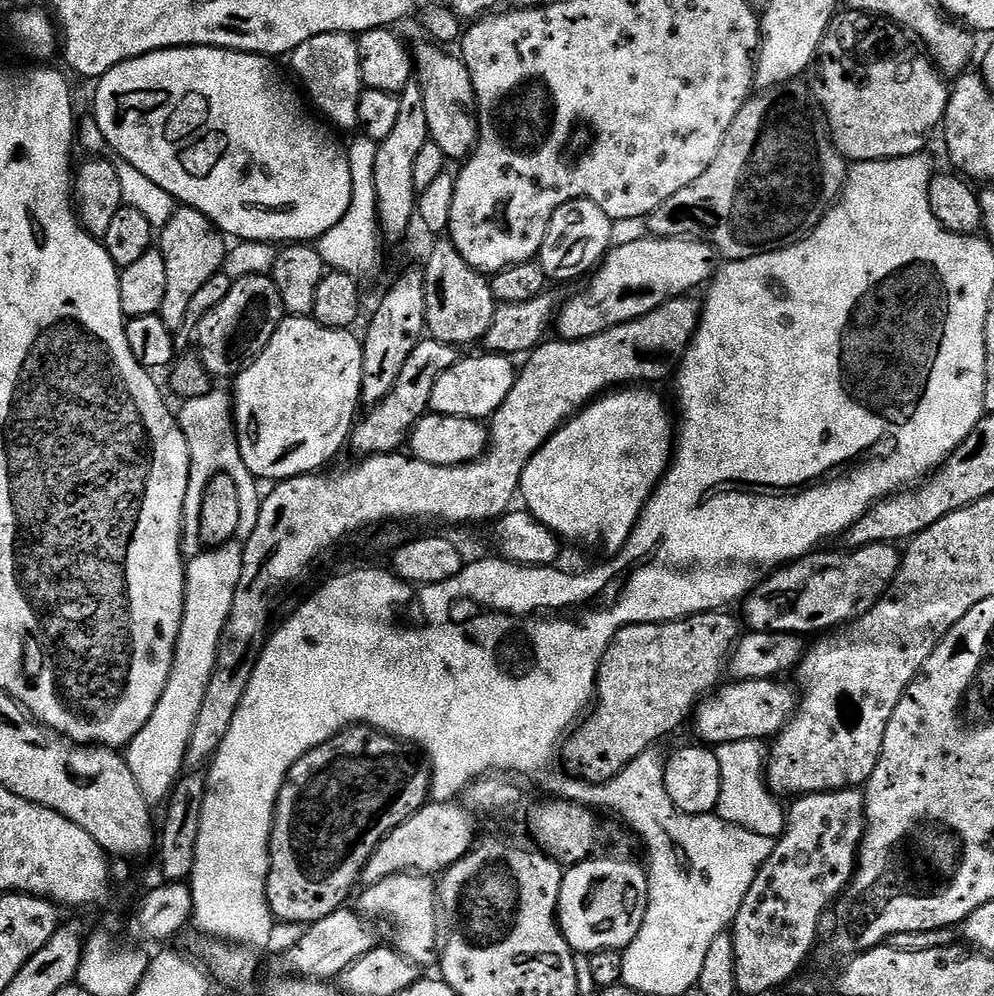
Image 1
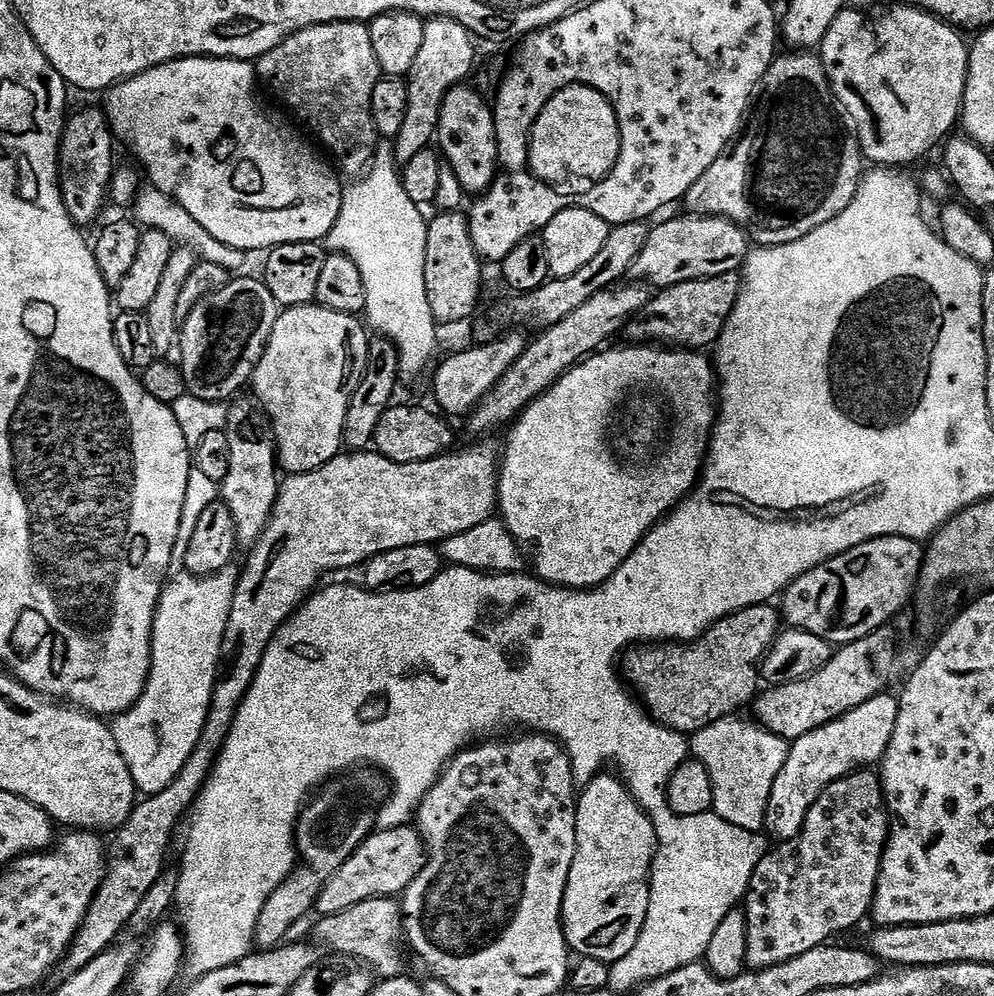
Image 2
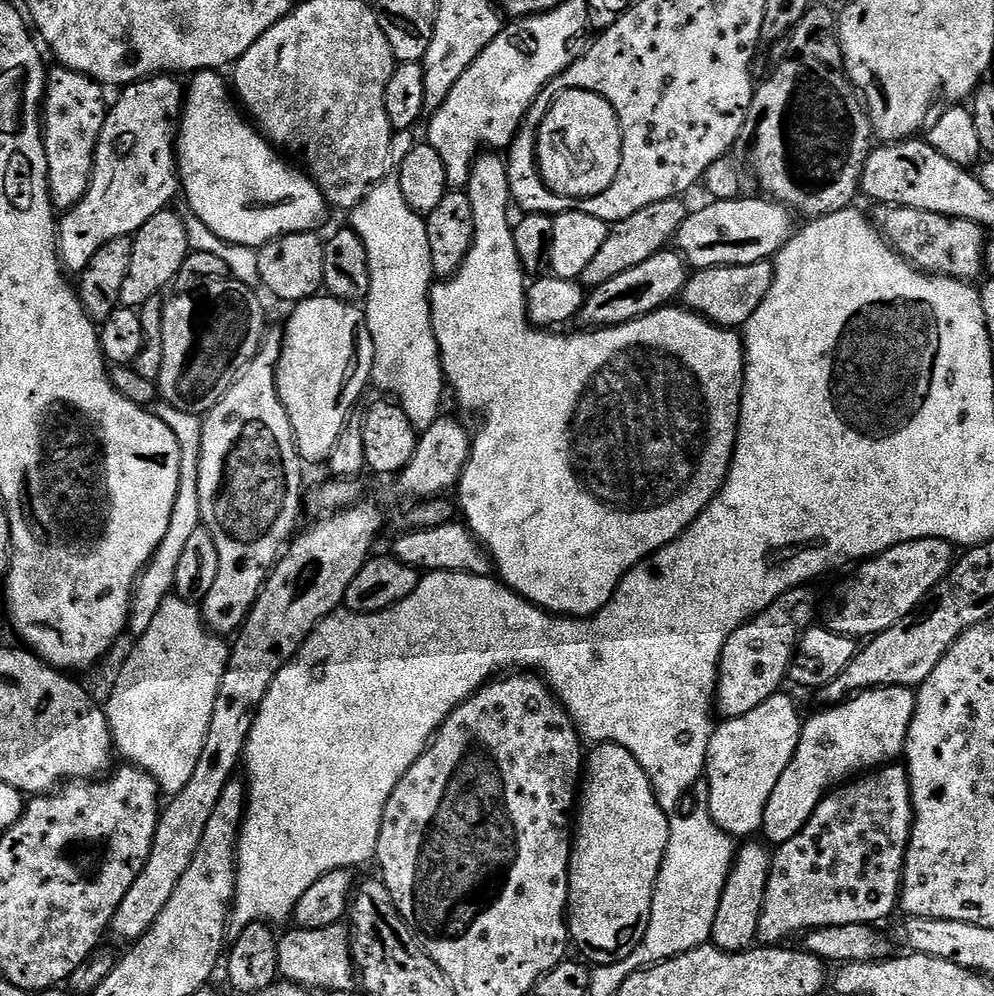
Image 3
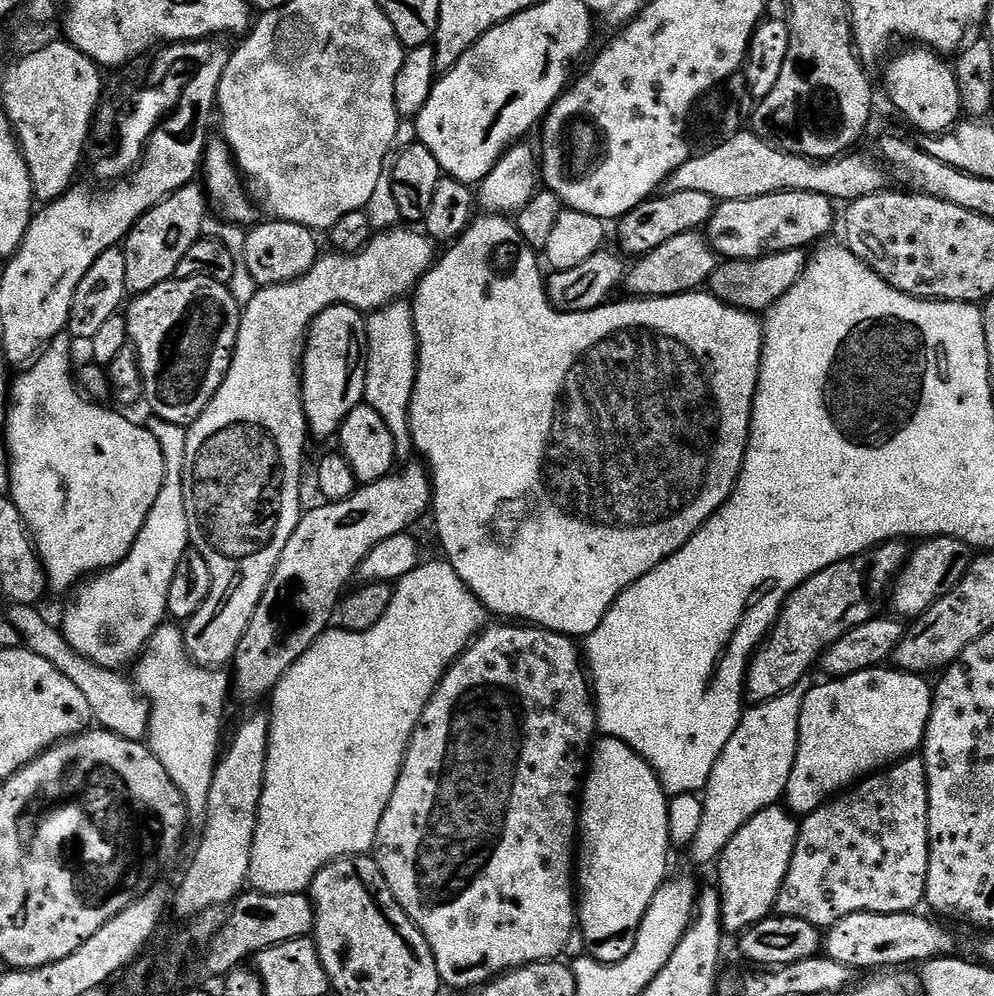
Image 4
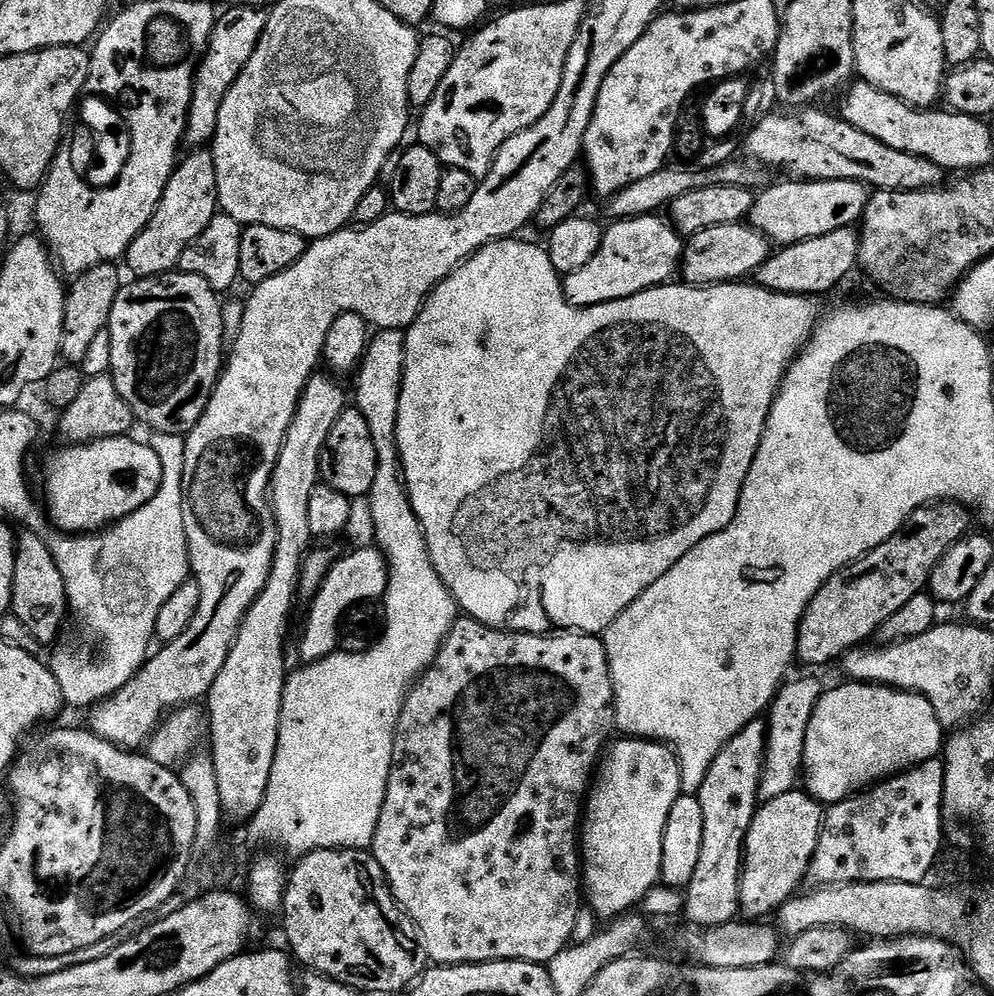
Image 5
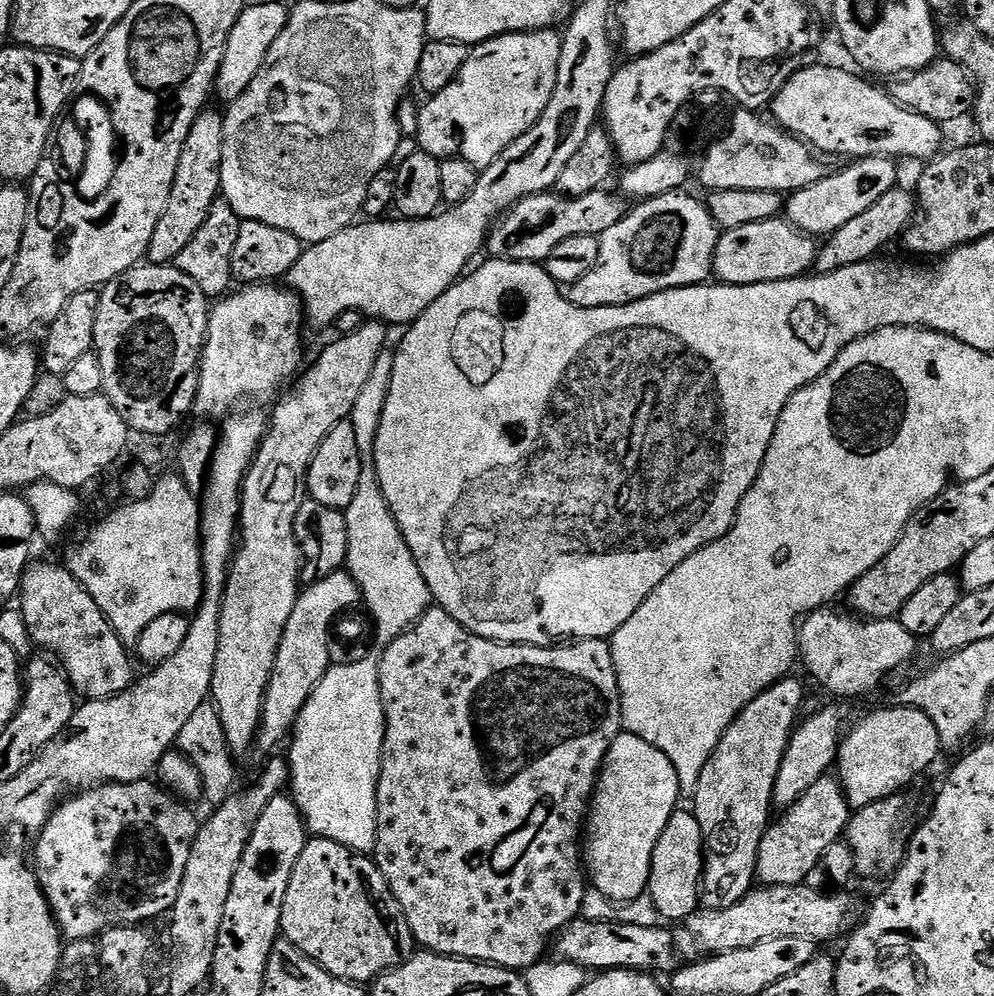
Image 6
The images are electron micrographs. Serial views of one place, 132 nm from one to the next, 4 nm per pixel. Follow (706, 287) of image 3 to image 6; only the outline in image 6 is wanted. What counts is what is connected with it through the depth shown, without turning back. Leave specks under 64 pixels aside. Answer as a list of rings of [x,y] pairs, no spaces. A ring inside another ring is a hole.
[[[903,186],[892,188],[886,194],[882,194],[882,198],[878,198],[878,202],[870,206],[870,210],[865,210],[863,214],[858,214],[858,218],[846,222],[846,226],[833,232],[819,245],[814,265],[815,271],[817,273],[833,272],[842,270],[842,266],[854,266],[879,257],[883,253],[880,251],[892,239],[903,237],[904,231],[912,223],[917,211],[915,195],[909,189],[907,192]]]

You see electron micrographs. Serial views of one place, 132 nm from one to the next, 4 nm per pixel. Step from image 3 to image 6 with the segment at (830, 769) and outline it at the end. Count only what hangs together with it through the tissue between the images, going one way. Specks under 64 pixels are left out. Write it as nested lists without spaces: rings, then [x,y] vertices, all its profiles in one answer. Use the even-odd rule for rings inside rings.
[[[911,706],[900,708],[876,708],[868,712],[856,725],[845,731],[840,748],[836,752],[834,765],[835,775],[844,788],[849,809],[855,810],[862,806],[870,806],[870,802],[878,802],[887,796],[894,796],[905,791],[904,788],[915,776],[920,776],[939,756],[942,756],[938,730],[934,730],[934,722],[922,714],[922,710]]]

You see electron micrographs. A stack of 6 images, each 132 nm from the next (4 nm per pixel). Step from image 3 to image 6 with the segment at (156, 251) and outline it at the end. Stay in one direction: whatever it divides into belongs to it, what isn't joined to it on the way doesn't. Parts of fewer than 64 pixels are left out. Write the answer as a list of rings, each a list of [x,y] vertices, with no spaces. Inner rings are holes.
[[[212,106],[205,107],[194,118],[194,126],[190,126],[190,134],[182,146],[182,158],[178,158],[170,202],[166,202],[166,210],[162,218],[158,218],[158,226],[154,226],[154,238],[150,238],[147,263],[171,265],[190,243],[190,238],[198,234],[202,222],[206,222],[206,214],[210,214],[212,201],[221,195],[223,141],[224,112],[215,112]]]

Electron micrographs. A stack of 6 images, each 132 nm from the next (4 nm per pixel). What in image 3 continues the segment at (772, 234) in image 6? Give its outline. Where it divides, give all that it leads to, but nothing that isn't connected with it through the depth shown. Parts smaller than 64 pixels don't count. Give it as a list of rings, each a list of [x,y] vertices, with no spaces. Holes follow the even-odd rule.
[[[665,250],[646,258],[646,262],[634,266],[634,270],[625,270],[618,278],[610,278],[610,282],[602,282],[602,286],[591,289],[584,297],[584,305],[580,307],[578,317],[581,325],[589,329],[613,328],[616,324],[625,324],[637,320],[658,309],[671,305],[672,300],[681,295],[684,284],[690,275],[689,265],[675,250]]]

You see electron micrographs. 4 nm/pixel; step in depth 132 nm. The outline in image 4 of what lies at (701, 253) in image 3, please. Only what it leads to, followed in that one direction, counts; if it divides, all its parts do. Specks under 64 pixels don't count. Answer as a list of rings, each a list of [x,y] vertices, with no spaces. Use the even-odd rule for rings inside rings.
[[[775,192],[762,198],[726,200],[717,203],[716,213],[706,226],[706,239],[717,257],[724,260],[753,260],[772,252],[807,249],[808,244],[823,241],[831,230],[832,208],[833,201],[828,197],[809,192]]]

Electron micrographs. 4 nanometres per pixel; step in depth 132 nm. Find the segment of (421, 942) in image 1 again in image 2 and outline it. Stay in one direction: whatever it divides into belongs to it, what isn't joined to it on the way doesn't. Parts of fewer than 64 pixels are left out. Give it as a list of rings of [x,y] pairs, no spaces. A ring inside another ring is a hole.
[[[374,898],[358,902],[358,906],[342,910],[342,914],[320,916],[317,921],[316,936],[326,947],[333,948],[333,953],[363,960],[377,977],[385,980],[401,975],[400,948],[396,943],[402,940],[404,918],[401,905],[395,899]]]

